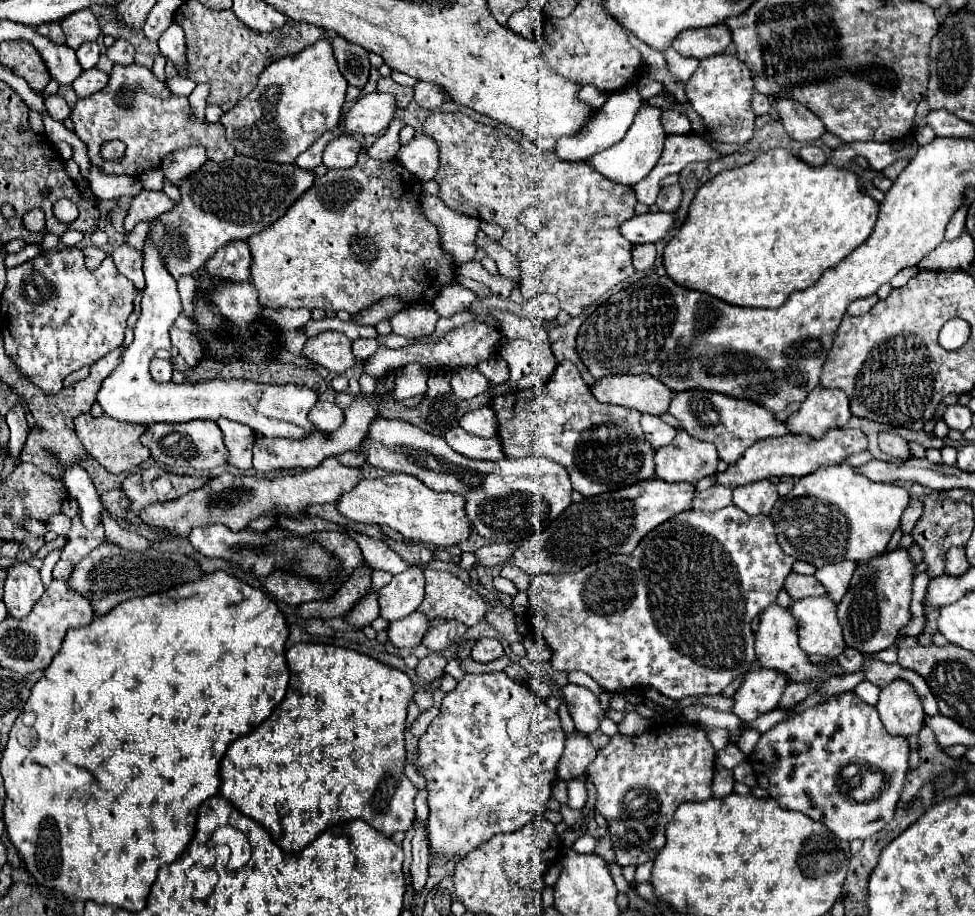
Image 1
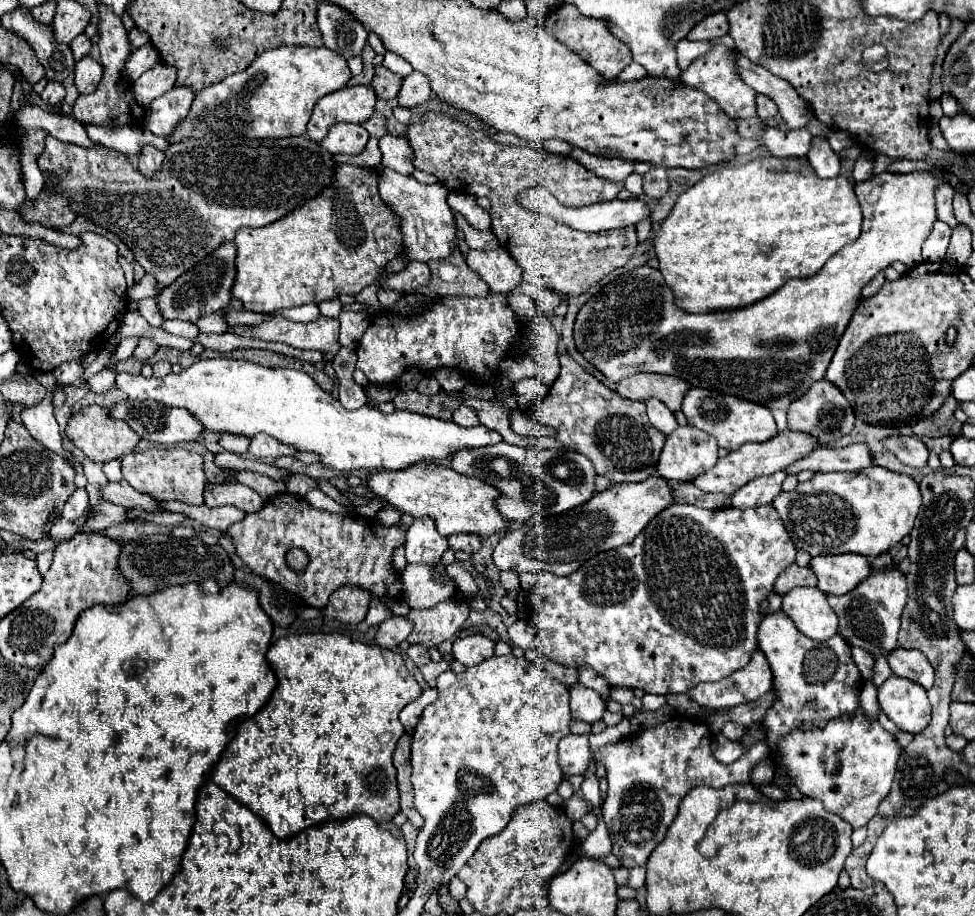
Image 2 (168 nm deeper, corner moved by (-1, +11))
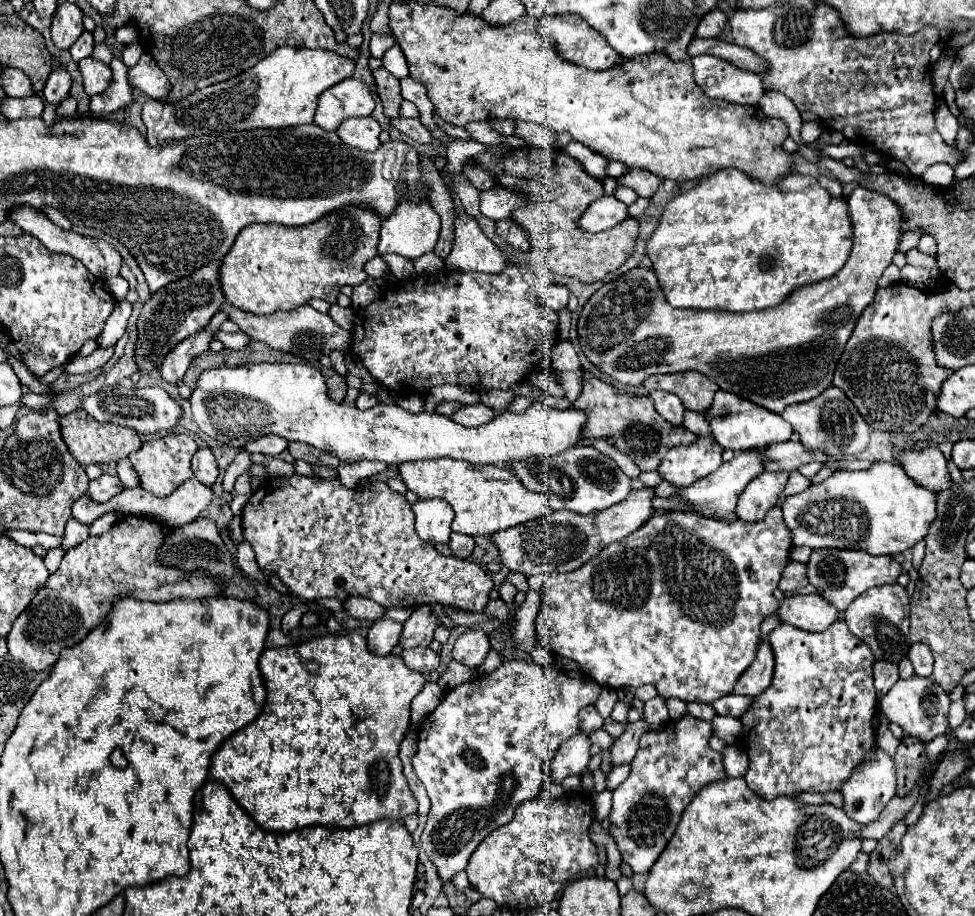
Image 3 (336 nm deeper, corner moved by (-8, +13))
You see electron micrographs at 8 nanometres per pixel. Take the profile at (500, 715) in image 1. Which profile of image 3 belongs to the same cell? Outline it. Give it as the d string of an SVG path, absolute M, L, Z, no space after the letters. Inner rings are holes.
M504 661L494 673L478 677L478 679L472 679L468 683L462 683L462 685L458 685L458 687L454 687L454 689L450 689L446 693L444 701L422 723L422 731L418 733L418 753L412 759L414 771L416 771L418 779L424 783L424 787L428 791L428 797L432 801L432 807L430 807L430 813L428 813L428 823L424 827L424 833L422 833L422 847L426 851L426 855L432 859L432 863L438 867L442 883L452 881L454 873L466 869L470 855L480 845L480 841L488 833L492 833L494 829L510 823L512 817L514 817L516 807L522 801L534 799L542 791L542 785L548 781L548 773L546 773L546 763L544 761L558 749L558 745L562 745L562 741L566 741L568 737L578 733L578 711L582 707L590 705L590 701L598 701L600 691L602 691L602 687L596 685L594 681L586 679L586 677L568 677L566 673L562 673L558 669L546 669L546 667L540 667L536 663L526 663L526 661Z

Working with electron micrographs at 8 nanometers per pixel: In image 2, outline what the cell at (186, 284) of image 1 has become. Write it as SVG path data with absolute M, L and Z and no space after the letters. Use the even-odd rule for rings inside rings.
M219 313L201 315L197 321L197 327L201 333L225 333L227 331L227 323Z

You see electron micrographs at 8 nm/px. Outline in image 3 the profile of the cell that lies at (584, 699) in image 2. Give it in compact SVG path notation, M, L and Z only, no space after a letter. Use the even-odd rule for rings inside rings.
M588 705L586 709L580 709L580 731L590 735L592 731L598 731L602 729L602 723L604 719L600 717L600 713L596 711L594 705Z

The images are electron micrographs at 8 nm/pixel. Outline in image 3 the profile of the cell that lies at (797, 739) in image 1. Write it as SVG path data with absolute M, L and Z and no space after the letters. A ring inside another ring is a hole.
M872 749L866 755L866 761L858 765L858 769L852 773L850 781L842 785L842 797L844 797L844 811L850 819L854 819L860 825L868 825L878 819L882 809L888 805L888 801L896 795L896 773L894 773L894 761L890 755L886 755L882 749Z

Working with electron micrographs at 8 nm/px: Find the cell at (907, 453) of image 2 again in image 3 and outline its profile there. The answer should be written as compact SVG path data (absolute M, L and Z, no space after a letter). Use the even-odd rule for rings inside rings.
M926 447L920 451L898 451L894 453L894 459L912 481L932 493L940 493L952 487L950 473L946 469L946 457L936 447Z

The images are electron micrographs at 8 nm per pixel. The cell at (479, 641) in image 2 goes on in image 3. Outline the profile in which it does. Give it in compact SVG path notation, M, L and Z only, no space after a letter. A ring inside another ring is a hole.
M466 631L460 635L452 649L452 659L460 661L468 667L480 667L490 651L490 643L486 633L482 631Z

